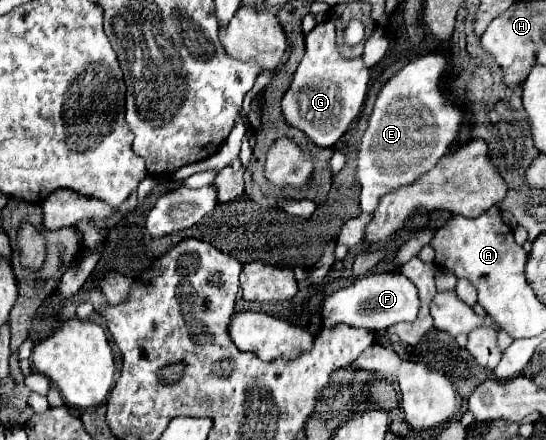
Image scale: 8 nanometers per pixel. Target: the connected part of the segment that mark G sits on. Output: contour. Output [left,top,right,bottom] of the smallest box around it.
[281,22,369,148]

